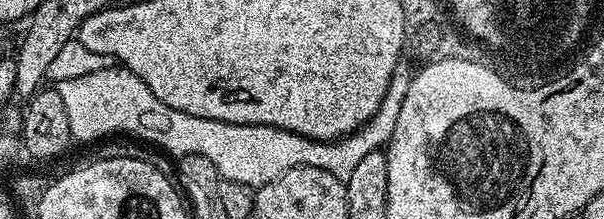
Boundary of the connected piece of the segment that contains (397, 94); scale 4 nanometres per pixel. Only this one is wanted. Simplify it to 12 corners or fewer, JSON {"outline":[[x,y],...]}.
{"outline":[[120,64],[63,80],[76,141],[130,134],[266,186],[296,166],[347,180],[395,132],[414,71],[332,142],[163,104]]}

